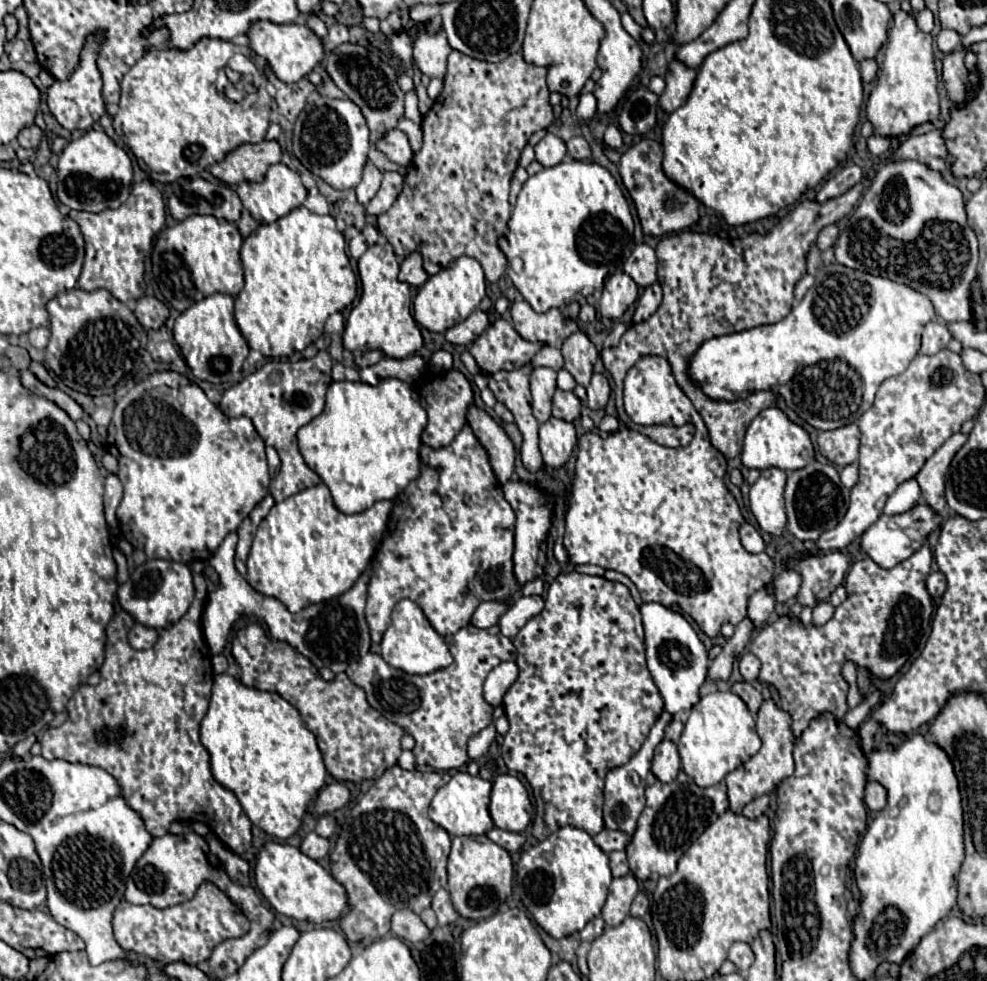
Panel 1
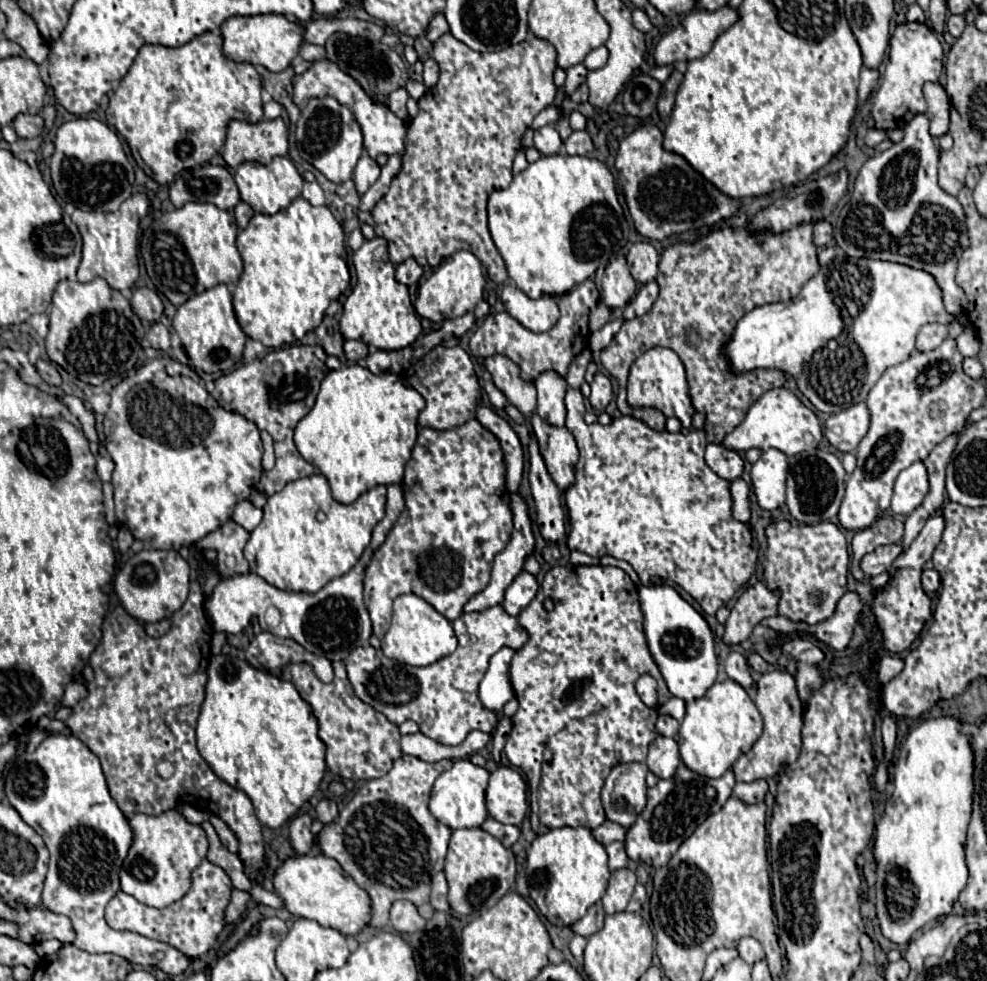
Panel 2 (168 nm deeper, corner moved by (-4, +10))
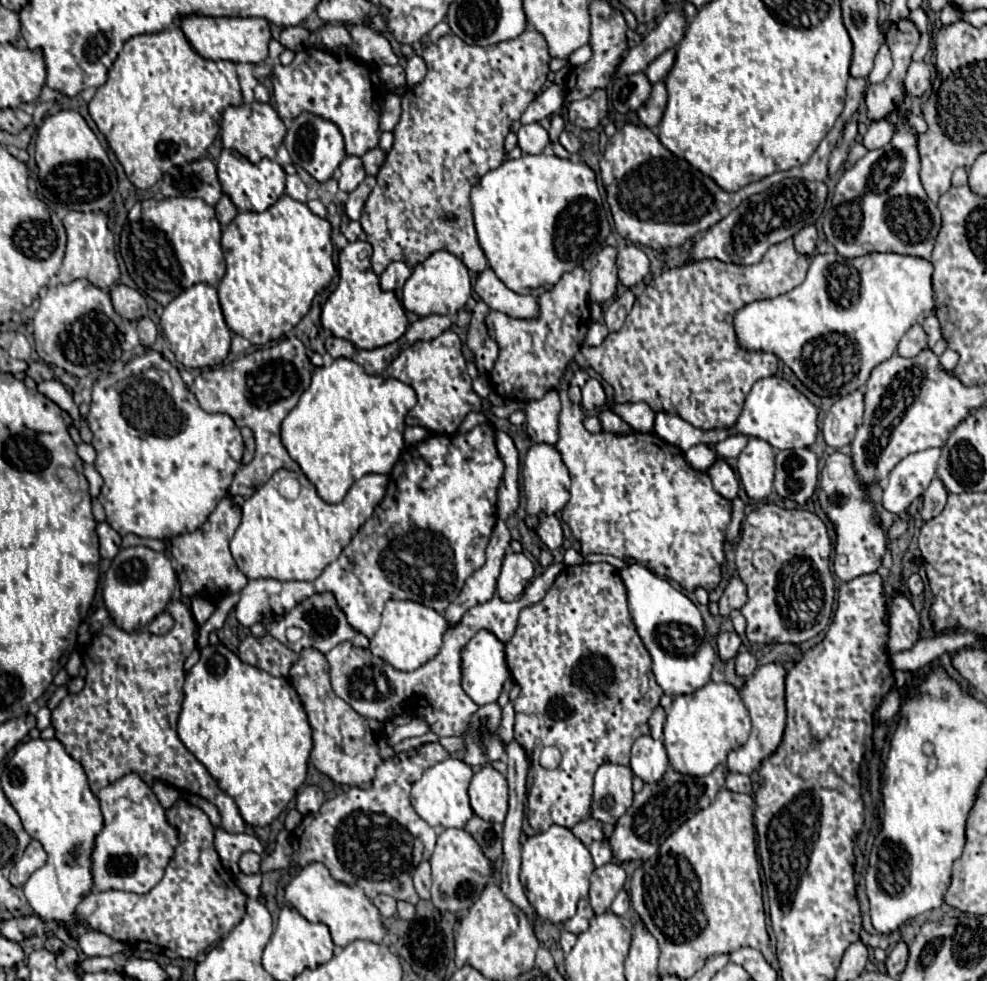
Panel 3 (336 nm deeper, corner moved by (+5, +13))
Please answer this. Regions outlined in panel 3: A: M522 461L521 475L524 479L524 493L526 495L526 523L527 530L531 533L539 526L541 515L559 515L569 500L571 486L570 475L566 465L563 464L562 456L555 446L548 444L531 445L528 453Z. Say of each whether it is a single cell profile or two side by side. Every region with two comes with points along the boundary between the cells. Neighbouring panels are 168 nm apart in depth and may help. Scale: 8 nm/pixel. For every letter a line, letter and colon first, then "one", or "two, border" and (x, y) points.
A: one

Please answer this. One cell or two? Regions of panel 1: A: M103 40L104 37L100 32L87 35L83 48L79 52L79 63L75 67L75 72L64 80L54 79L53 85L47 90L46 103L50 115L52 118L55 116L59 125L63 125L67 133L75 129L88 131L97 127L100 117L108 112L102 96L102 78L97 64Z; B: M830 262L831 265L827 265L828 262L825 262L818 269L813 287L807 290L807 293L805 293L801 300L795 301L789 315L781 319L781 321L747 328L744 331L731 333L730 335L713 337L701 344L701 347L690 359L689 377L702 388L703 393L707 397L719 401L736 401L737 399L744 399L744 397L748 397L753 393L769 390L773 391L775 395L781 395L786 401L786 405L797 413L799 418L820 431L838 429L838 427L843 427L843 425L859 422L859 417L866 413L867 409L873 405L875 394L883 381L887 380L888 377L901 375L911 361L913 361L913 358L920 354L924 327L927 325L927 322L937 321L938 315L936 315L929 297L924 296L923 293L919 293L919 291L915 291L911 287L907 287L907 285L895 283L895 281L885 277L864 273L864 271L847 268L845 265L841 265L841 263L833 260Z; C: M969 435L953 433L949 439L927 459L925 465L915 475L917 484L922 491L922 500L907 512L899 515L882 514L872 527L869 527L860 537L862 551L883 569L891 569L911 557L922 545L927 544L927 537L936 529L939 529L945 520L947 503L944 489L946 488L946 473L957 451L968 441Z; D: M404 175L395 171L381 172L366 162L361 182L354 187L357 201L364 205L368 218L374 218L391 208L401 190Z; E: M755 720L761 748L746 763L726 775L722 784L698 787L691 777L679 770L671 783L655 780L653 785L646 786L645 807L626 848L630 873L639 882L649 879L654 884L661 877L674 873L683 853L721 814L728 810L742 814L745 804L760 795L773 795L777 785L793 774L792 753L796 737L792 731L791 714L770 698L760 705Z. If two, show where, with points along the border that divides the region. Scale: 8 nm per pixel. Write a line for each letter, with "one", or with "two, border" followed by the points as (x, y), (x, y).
A: one
B: one
C: two, border (921, 501), (928, 504), (936, 512), (944, 515)
D: two, border (382, 172), (378, 189), (364, 205)
E: two, border (723, 782), (727, 791), (730, 809)

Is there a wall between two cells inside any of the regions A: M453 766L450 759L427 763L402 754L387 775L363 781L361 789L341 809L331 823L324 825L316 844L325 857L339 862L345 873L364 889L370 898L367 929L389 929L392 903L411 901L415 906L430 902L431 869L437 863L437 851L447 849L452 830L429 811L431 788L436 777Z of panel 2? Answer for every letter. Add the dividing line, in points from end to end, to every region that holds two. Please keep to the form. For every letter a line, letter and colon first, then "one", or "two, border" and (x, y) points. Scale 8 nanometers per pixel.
A: one

